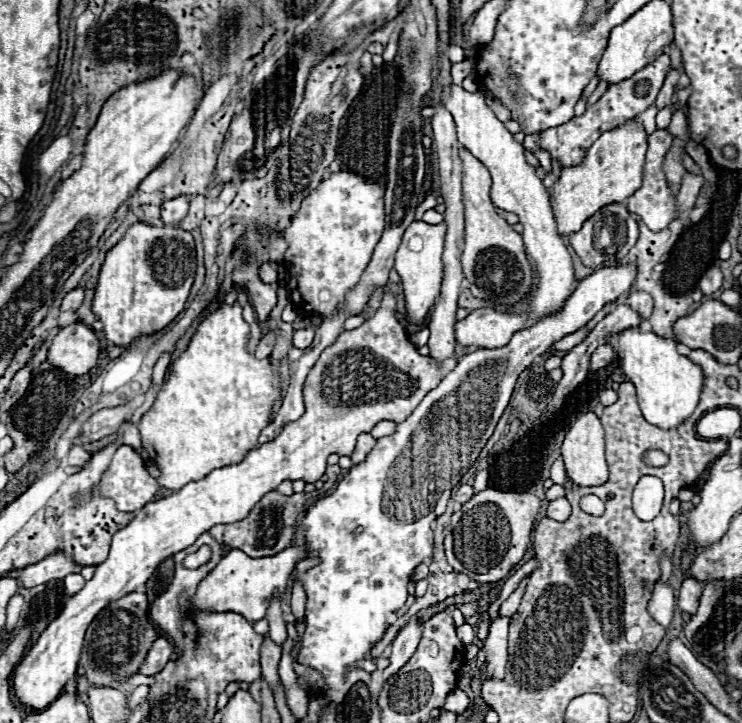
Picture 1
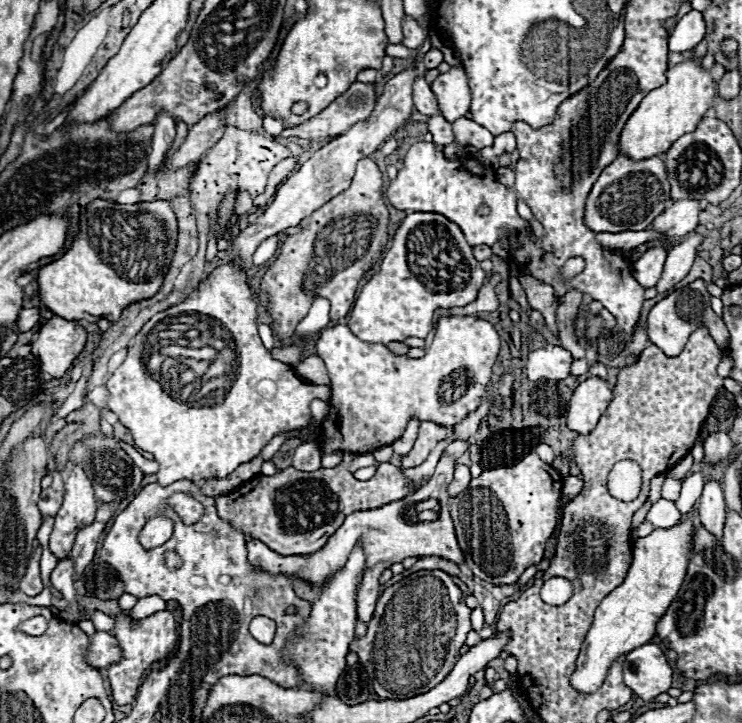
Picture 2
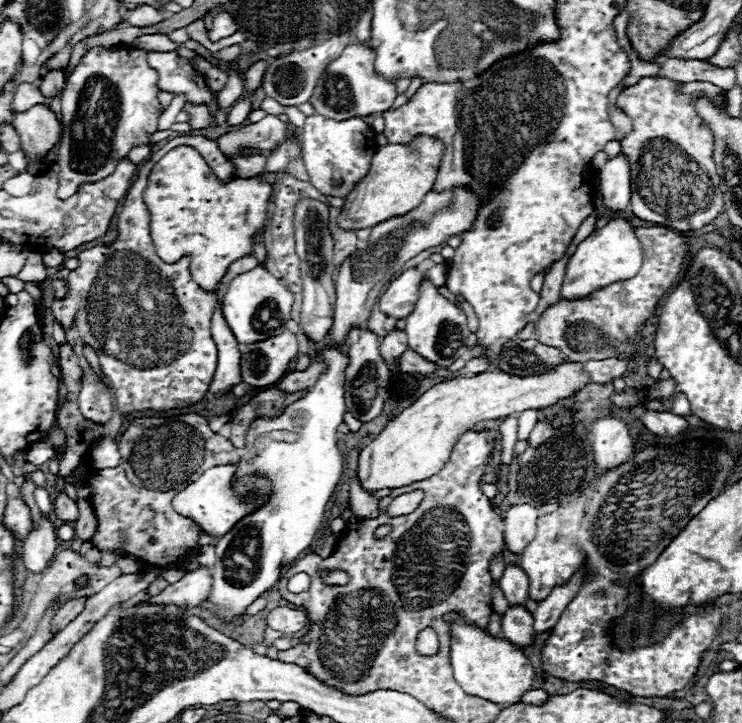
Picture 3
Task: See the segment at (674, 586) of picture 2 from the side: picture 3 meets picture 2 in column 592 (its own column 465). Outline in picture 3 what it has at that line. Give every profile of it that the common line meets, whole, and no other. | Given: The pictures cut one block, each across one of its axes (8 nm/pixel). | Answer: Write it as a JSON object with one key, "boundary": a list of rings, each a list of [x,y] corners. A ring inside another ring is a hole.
{"boundary":[[[448,612],[444,620],[452,628],[450,660],[454,668],[454,678],[464,688],[464,692],[500,706],[520,702],[520,696],[528,692],[534,682],[534,668],[524,652],[512,642],[492,636],[488,630],[482,630],[478,624],[464,622],[456,612]]]}

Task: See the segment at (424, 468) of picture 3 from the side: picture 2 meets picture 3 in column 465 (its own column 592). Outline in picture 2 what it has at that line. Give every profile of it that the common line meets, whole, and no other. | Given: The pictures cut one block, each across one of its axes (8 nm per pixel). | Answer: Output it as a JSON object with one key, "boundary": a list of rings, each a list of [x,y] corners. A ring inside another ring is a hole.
{"boundary":[[[588,378],[580,382],[568,406],[568,428],[580,436],[588,436],[606,412],[612,400],[612,390],[606,380]]]}

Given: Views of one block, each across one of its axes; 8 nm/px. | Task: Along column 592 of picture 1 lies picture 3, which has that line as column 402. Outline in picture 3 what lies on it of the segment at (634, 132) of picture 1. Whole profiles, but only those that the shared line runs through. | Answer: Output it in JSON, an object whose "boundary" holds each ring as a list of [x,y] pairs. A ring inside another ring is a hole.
{"boundary":[[[418,136],[410,144],[386,144],[386,146],[380,146],[376,150],[374,158],[372,158],[368,174],[356,184],[352,194],[346,198],[346,208],[342,210],[342,214],[338,218],[338,224],[342,228],[354,228],[354,230],[370,228],[370,226],[376,226],[376,224],[392,218],[392,216],[400,216],[400,214],[410,212],[412,208],[416,208],[422,202],[424,194],[434,186],[444,152],[446,152],[446,144],[442,140],[438,140],[438,138],[432,138],[432,136]]]}

